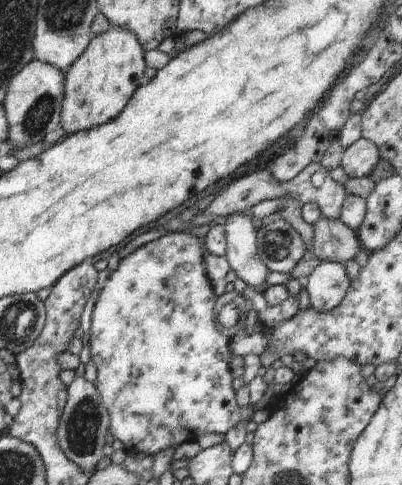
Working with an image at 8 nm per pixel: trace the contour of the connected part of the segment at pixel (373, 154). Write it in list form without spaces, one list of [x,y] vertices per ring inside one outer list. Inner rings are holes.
[[[361,138],[343,152],[341,166],[349,179],[362,178],[371,174],[380,159],[379,148]]]

